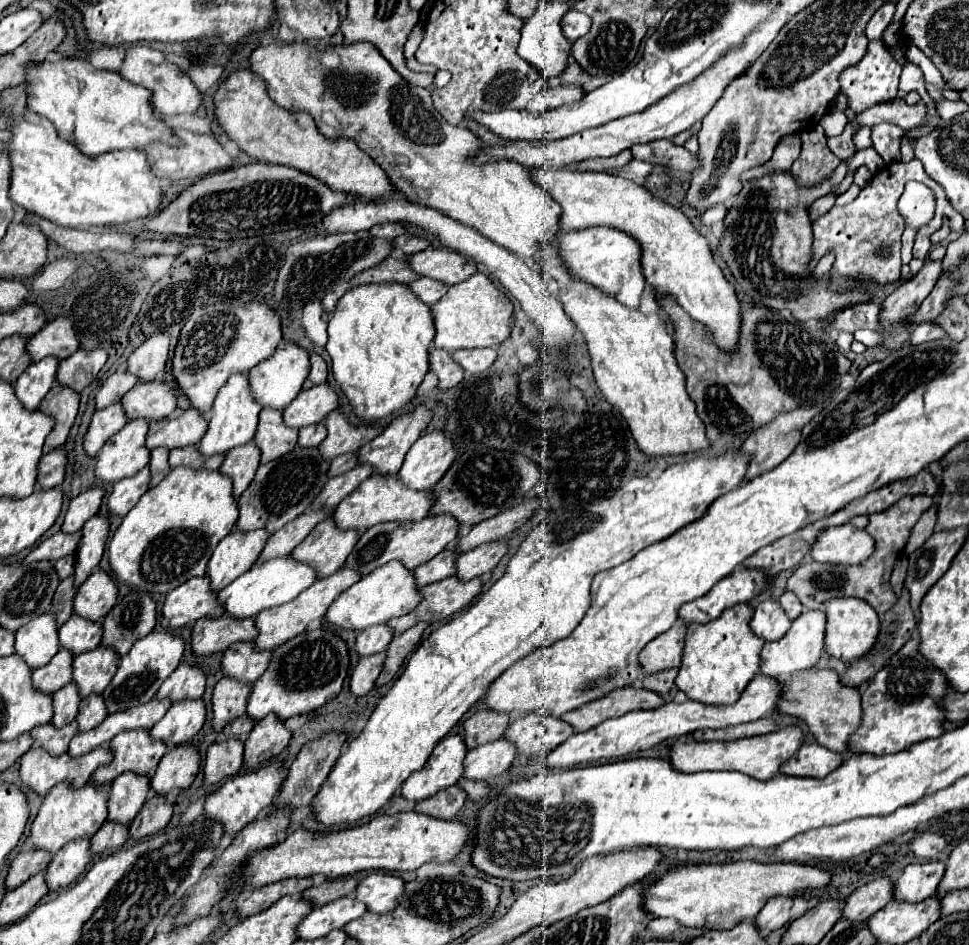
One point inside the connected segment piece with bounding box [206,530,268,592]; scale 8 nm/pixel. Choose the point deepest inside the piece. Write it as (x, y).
(238, 551)

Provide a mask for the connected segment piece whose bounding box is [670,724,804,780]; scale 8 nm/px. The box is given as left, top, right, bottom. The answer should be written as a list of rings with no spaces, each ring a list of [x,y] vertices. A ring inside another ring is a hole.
[[[798,724],[784,726],[776,732],[764,734],[764,736],[752,736],[744,740],[732,740],[732,742],[686,742],[686,744],[674,744],[670,748],[672,754],[672,766],[676,770],[684,772],[702,772],[702,770],[736,770],[742,774],[748,774],[756,780],[770,780],[776,774],[780,774],[782,762],[798,752],[798,746],[804,744],[804,732]]]

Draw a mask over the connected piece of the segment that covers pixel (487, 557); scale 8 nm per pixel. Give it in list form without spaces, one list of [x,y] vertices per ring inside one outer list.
[[[506,540],[504,542],[490,542],[482,544],[470,552],[460,554],[456,560],[456,574],[458,580],[472,580],[480,578],[484,574],[490,574],[492,568],[500,562],[500,558],[506,554]]]

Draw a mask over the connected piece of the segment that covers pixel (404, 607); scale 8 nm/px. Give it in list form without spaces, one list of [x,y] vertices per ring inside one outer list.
[[[392,560],[368,576],[362,576],[356,584],[352,584],[348,590],[344,590],[328,608],[324,620],[336,628],[342,630],[354,630],[362,632],[376,624],[386,624],[390,618],[398,618],[408,614],[418,606],[418,588],[414,582],[414,576],[410,570],[402,566],[402,562]]]

